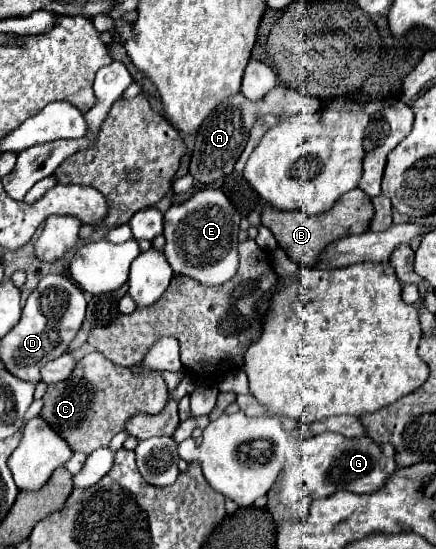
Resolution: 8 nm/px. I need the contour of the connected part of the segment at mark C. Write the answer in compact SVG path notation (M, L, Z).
M95 351L77 363L71 381L67 379L49 385L43 401L45 407L41 417L69 443L75 453L89 455L99 447L107 447L111 437L123 431L133 413L159 413L167 403L167 385L161 371L141 365L139 373L133 373L129 367L119 367L103 353Z

